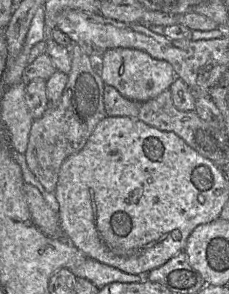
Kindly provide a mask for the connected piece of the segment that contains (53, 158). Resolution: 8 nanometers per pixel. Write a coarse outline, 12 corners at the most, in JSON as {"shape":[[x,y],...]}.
{"shape":[[79,45],[56,107],[34,120],[26,162],[55,193],[60,168],[107,114]]}

